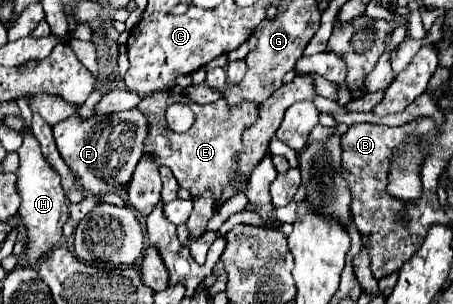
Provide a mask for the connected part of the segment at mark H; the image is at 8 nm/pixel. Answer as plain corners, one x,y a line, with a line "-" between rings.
22,133
24,141
20,149
16,151
20,157
20,167
16,171
16,189
22,197
22,205
18,215
22,217
22,223
28,233
28,263
36,265
40,257
44,257
52,247
56,247
62,239
62,225
68,219
68,205
66,205
66,193
60,185
60,173
52,169
52,165
44,159
40,151
40,143
36,141
34,133

